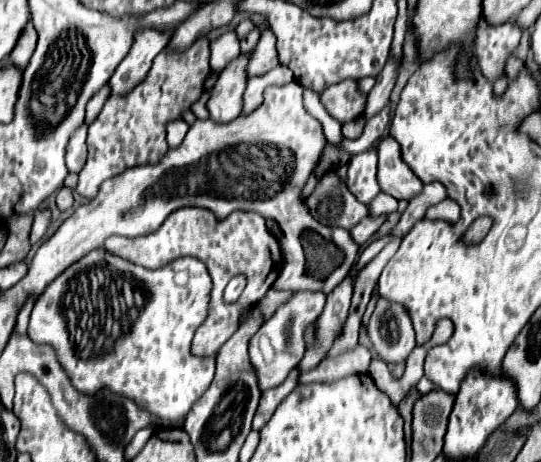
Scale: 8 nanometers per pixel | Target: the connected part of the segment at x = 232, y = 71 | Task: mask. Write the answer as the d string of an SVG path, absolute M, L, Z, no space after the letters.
M241 53L235 61L231 61L221 73L211 91L211 99L207 103L211 119L219 123L229 123L241 115L243 109L243 93L247 87L247 63L251 53Z

